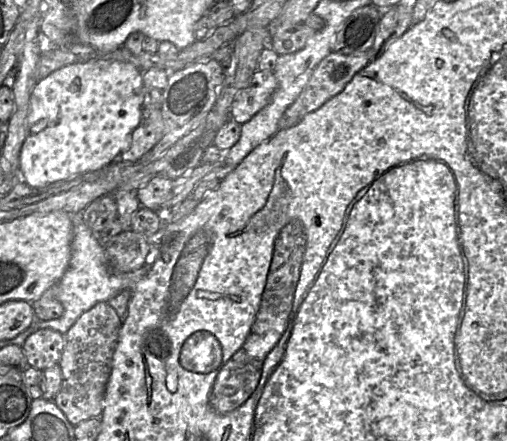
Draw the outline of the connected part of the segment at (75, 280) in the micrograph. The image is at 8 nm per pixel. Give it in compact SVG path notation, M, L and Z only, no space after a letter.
M81 213L70 214L70 215L73 226L71 257L64 275L57 283L57 296L56 296L56 299L62 304L64 312L62 316L57 319L48 321L37 320L36 323L34 323L34 313L33 313L33 322L32 325L30 325L30 327L33 327L34 331L43 328L50 328L52 330L65 334L84 312L86 312L99 302L108 302L110 299L118 295L123 290L132 291L135 288L136 284L142 278L144 278L150 271L151 261L149 259L148 263L145 263L141 268L135 271L120 273L120 274L114 273L108 266L108 259L106 257L105 248L98 242L98 240L93 235L92 231L87 227L87 225L83 221Z

